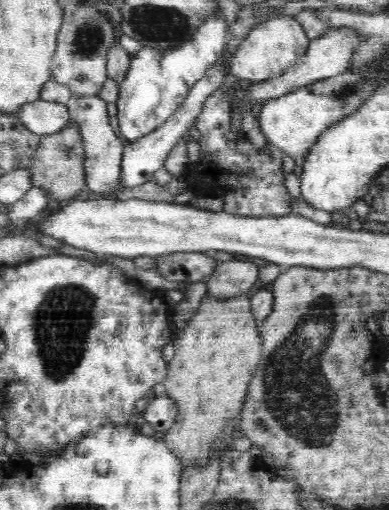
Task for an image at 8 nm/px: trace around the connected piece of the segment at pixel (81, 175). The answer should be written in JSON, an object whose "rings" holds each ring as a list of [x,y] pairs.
{"rings":[[[72,123],[62,131],[43,136],[35,150],[30,164],[27,166],[33,188],[45,190],[53,202],[73,199],[86,190],[86,174],[84,168],[85,146],[81,138],[81,130]]]}

